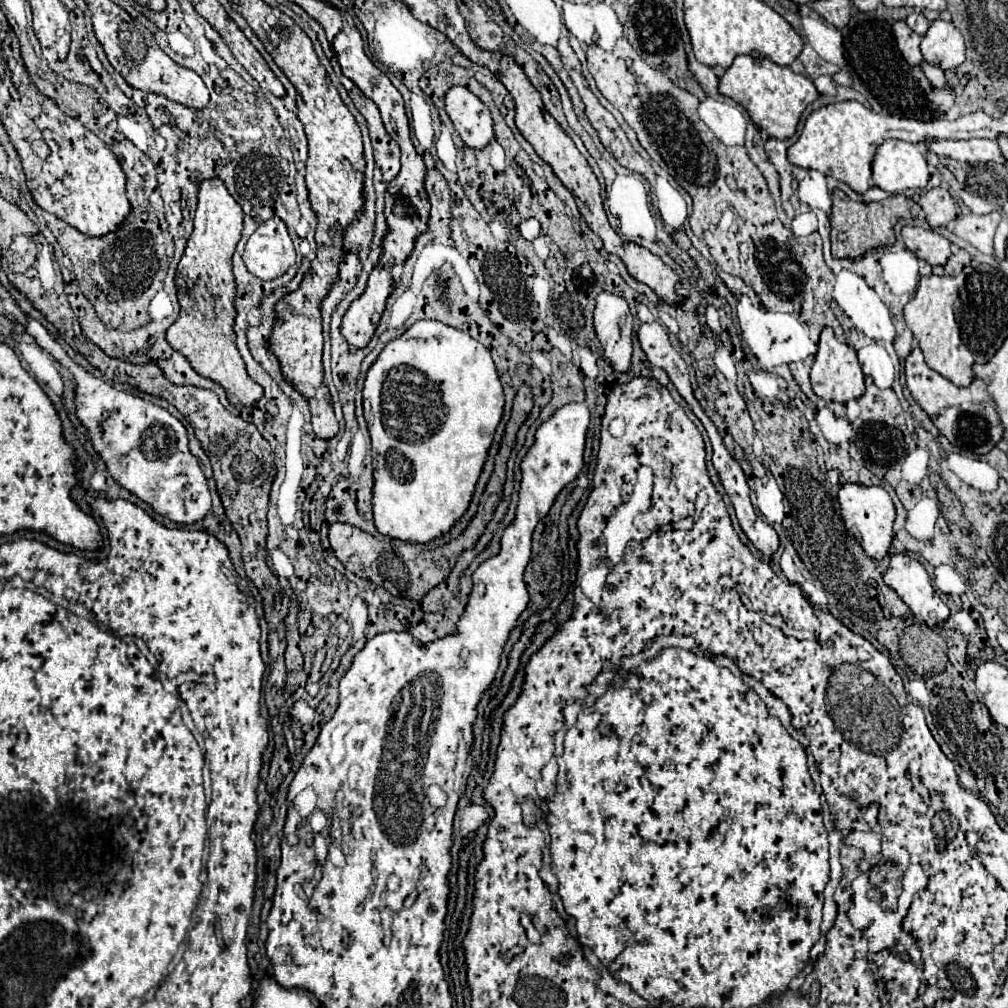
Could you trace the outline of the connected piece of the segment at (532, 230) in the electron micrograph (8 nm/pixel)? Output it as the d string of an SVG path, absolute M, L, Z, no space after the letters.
M527 219L519 225L519 231L521 231L521 237L527 239L527 241L533 241L539 233L541 233L541 223L537 219Z

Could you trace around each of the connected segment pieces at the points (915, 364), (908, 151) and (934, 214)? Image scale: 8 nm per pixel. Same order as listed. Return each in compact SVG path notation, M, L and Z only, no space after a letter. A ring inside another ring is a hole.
M915 347L905 359L905 379L907 379L905 385L911 391L913 399L921 405L921 409L931 417L935 427L949 439L949 443L959 453L985 455L1003 437L1003 425L999 421L995 401L987 393L987 385L983 379L975 377L971 385L957 387L925 363L919 347Z
M887 139L879 145L873 163L873 183L887 193L905 189L923 189L929 181L925 155L907 141Z
M933 187L921 193L919 205L927 215L927 223L935 227L945 227L959 215L959 205L953 201L951 193L943 187Z

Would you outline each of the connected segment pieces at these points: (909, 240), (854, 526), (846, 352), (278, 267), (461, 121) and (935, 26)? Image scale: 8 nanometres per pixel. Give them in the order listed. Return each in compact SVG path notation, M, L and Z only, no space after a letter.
M905 225L901 229L901 237L905 241L905 247L919 259L925 259L929 265L943 265L951 255L949 239L931 229Z
M847 483L839 489L839 503L847 531L857 539L857 543L871 559L883 559L889 553L891 541L895 537L893 533L895 507L889 493L883 487L863 487L863 485Z
M825 327L821 331L819 351L817 351L815 363L811 367L811 385L813 385L815 395L819 395L825 401L837 401L837 403L847 403L849 399L857 399L865 391L863 371L861 371L861 365L857 361L855 349L849 347L847 343L841 343L833 335L833 329L831 327Z
M279 217L267 219L259 225L243 251L247 269L263 281L281 277L289 267L293 267L295 257L297 253L287 233L287 225Z
M451 87L445 95L445 111L467 147L483 149L495 139L489 107L469 89Z
M937 19L929 25L921 41L923 59L945 69L955 69L965 61L965 43L963 35L955 29L953 23Z

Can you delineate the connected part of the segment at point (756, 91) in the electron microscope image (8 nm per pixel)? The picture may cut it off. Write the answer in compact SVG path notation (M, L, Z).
M737 55L731 67L725 69L725 75L719 79L719 93L743 105L751 121L775 139L791 137L801 113L819 97L811 79L797 75L789 67L781 67L769 59L755 59L749 55Z

